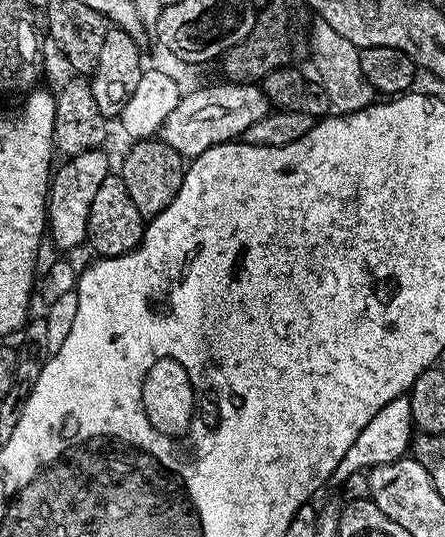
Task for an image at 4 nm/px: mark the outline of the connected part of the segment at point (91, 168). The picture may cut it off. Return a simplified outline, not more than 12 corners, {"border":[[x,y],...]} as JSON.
{"border":[[105,151],[59,163],[46,202],[58,250],[85,245],[88,210],[111,175]]}

